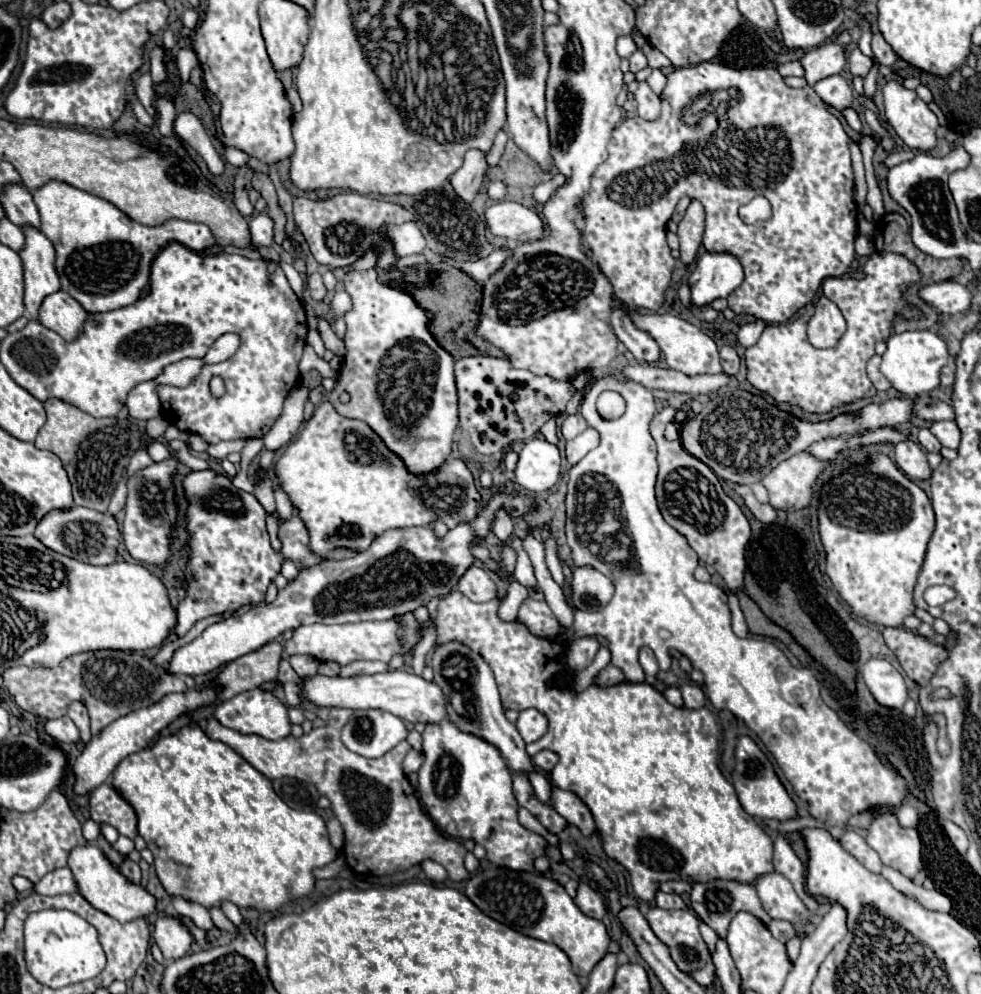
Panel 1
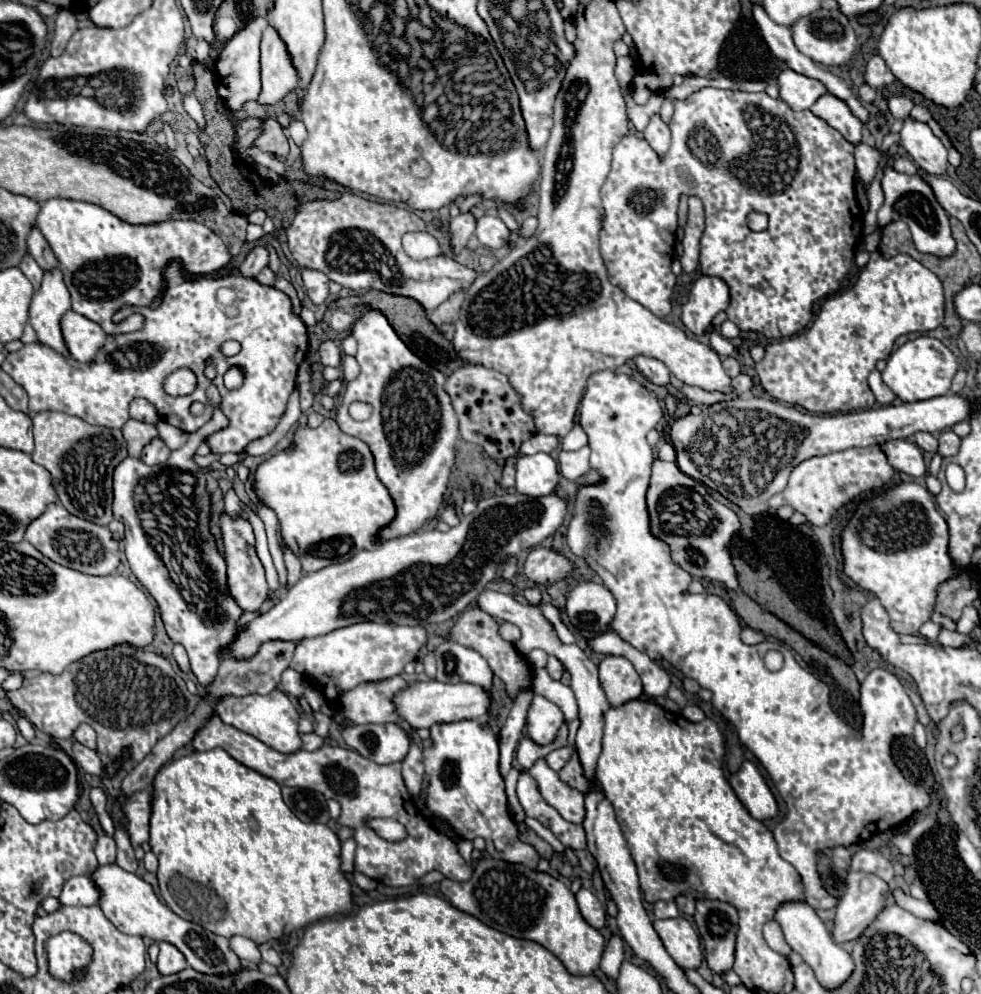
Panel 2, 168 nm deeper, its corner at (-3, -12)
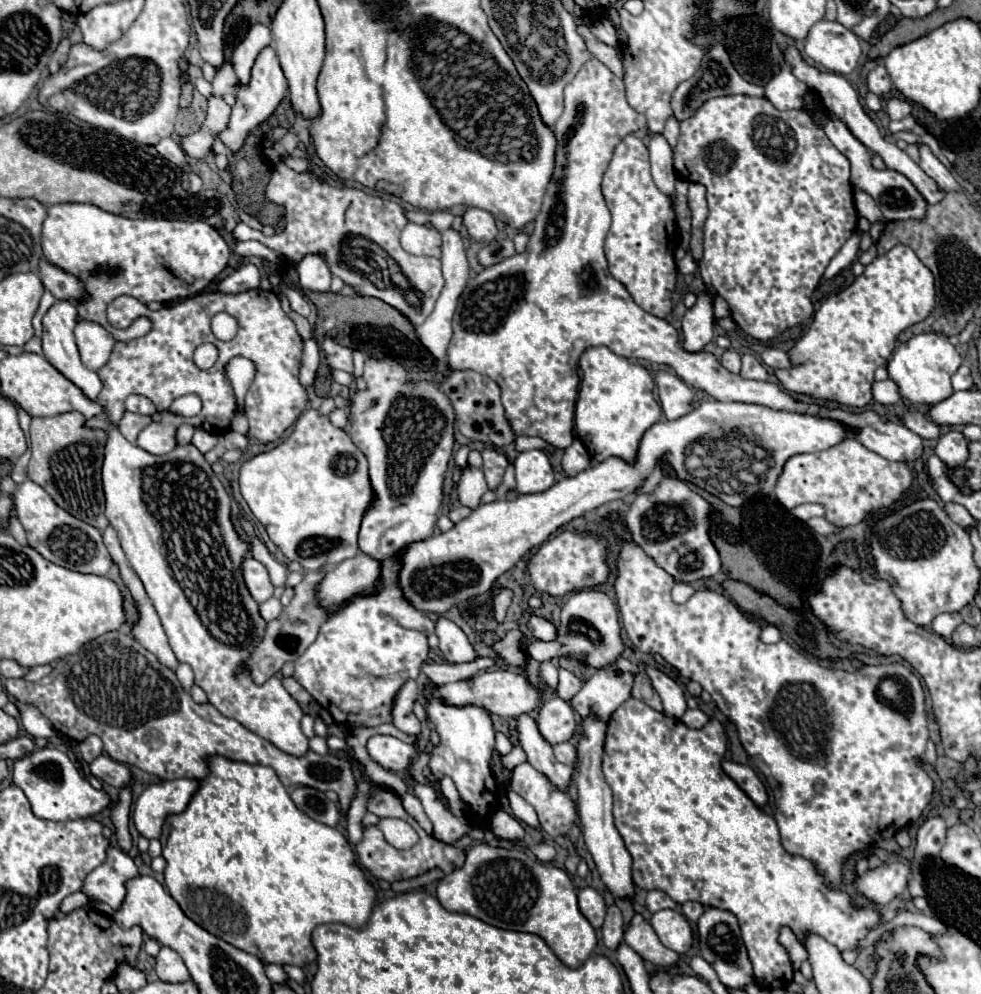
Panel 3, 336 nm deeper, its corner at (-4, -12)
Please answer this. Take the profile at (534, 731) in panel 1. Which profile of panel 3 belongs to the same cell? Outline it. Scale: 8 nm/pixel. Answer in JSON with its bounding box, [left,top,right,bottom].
[537,698,577,746]

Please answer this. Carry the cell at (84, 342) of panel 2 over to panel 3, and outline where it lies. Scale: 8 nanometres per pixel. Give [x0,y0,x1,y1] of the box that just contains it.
[75,320,115,370]

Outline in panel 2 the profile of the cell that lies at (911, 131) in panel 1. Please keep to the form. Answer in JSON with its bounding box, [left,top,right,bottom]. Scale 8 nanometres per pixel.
[900,118,948,176]

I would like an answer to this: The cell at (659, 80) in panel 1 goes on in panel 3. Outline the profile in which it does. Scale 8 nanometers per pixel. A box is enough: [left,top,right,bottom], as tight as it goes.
[663,116,679,146]

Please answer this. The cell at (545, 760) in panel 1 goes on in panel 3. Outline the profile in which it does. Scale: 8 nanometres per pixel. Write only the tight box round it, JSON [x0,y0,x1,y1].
[553,742,575,766]

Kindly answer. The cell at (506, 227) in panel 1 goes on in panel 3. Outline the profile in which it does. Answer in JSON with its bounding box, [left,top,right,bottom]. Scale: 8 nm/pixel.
[463,208,497,244]

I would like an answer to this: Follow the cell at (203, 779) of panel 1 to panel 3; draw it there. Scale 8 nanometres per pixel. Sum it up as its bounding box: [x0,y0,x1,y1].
[159,756,375,966]

